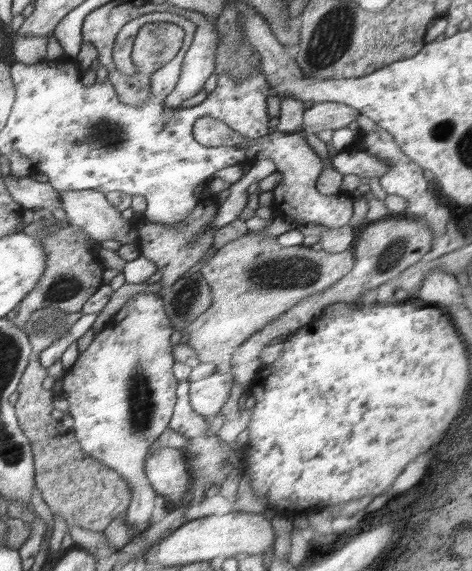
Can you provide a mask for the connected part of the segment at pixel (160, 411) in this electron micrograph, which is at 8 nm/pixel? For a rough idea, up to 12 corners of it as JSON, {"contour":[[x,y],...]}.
{"contour":[[164,292],[136,294],[62,378],[88,456],[152,524],[178,402]]}

